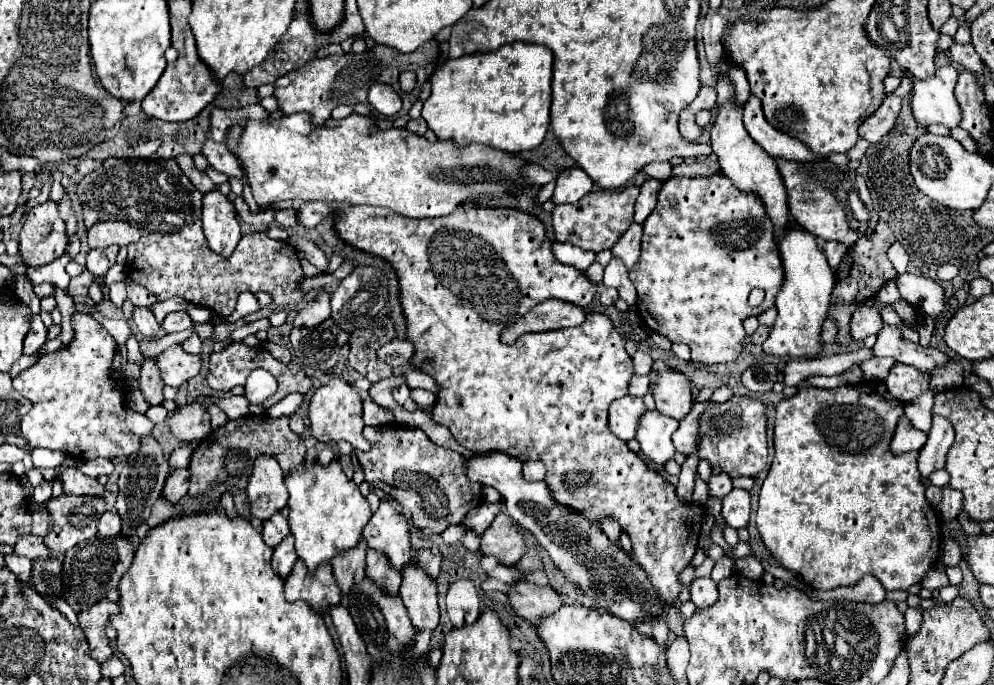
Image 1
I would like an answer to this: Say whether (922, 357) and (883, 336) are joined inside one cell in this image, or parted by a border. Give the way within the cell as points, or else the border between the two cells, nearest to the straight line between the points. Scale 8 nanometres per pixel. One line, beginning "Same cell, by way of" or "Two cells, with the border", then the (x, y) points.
Same cell, by way of (903, 347)

